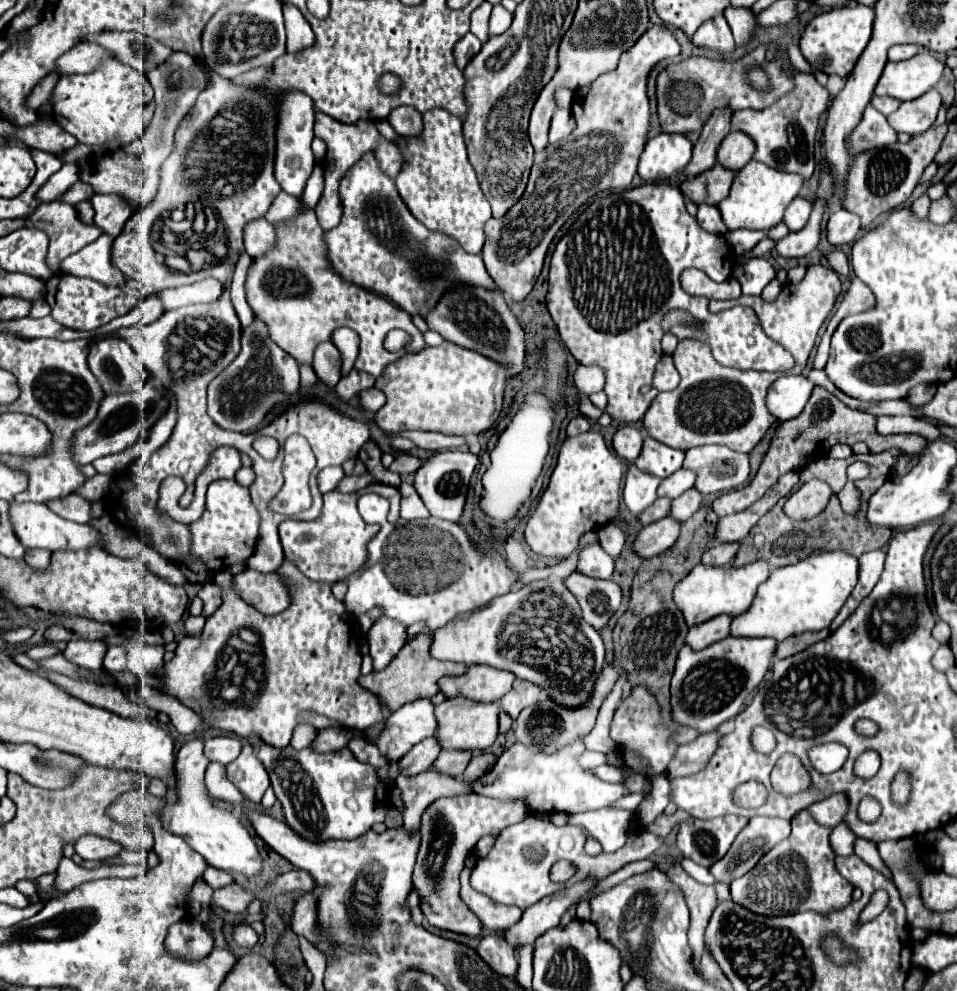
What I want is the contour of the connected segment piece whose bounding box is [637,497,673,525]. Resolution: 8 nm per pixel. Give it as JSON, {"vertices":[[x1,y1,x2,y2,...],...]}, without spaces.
{"vertices":[[661,497,661,499,657,499,649,509,645,509,645,513,641,513,641,517,637,517,643,525,649,525,649,523,653,523,653,521,659,521,659,519,663,519,663,517,667,517,669,513,671,513,671,503,673,503,673,499,669,499,669,497]]}

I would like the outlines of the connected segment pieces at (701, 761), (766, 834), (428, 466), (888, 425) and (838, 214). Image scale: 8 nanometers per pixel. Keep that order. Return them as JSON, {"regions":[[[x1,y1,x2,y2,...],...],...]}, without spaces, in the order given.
{"regions":[[[711,731,711,733,699,735,695,741,687,745,681,745,681,749,677,749,677,757,671,761,667,769,667,779,685,777,689,773,701,771,717,751,719,739,721,739,721,733]],[[753,817,747,827,737,835,729,853,709,869,717,881,731,883,735,877,745,875,757,861,771,851,779,841,789,837,791,825,777,817]],[[449,449,449,451,435,453,419,467,419,471,415,473,413,485,433,517,447,519,447,521,459,521,463,517,469,481,475,471,475,465,477,465,477,455,465,453,459,449]],[[879,417,877,421,877,431,881,435,891,435,891,433,917,433,925,437,927,441,939,439,941,433,937,427,925,423,923,419,915,417]],[[839,209,829,217,827,223,827,239,831,245,849,245,857,239,861,231,861,221,857,219,857,215]]]}

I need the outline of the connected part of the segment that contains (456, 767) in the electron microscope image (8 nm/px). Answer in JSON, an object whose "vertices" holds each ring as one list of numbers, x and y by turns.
{"vertices":[[445,749,441,753,441,757,437,757,433,767,437,767,441,773,447,773,451,777,459,777,459,775,463,775,463,771,465,771,465,767,469,765,471,759,473,759,473,751]]}

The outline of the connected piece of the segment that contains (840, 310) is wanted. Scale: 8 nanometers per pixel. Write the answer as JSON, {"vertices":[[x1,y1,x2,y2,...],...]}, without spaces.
{"vertices":[[853,279,851,285,849,285,849,289,847,289,847,293,843,295,843,299,841,299,841,303,839,303,835,315,831,317,831,321,829,321,829,325,827,325,827,331,825,331,825,335,823,335,823,339,821,339,821,343,819,343,817,353,829,353,831,335,833,335,833,331,837,329,837,325,841,323,841,319,845,319,845,317,851,315,851,313,865,311,865,309,869,309,869,307,873,307,873,305,875,305,875,297,873,297,873,293,867,289,867,285,861,283,859,279]]}

